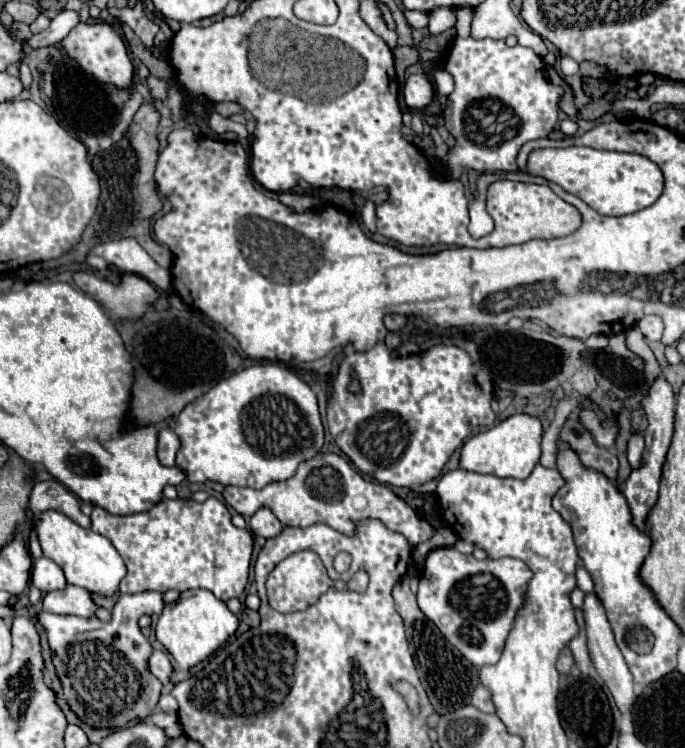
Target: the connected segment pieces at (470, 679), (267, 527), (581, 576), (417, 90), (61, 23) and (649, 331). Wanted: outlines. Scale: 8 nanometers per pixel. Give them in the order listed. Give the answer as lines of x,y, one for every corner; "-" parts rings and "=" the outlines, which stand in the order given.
403,576
399,580
399,584
393,590
393,598
395,598
395,608
399,612
399,616
405,622
405,632
407,632
407,640
409,640
409,648
413,654
413,662
417,666
421,684
435,708
437,714
449,714
457,708
463,708
467,704
471,704
471,694
473,690
479,686
479,670
455,648
451,646
441,632
437,630
437,626
425,618
425,614
419,610
415,594
409,590
409,578
=
261,508
249,520
249,528
257,536
273,538
273,536
277,536
283,530
283,524
277,520
277,516
269,508
=
583,564
577,566
577,586
583,590
583,592
593,592
593,582
591,582
591,576
589,572
585,570
=
413,74
403,84
403,98
411,108
419,110
427,108
433,102
433,96
435,96
433,82
425,74
=
61,10
61,12
51,20
51,24
49,24
47,30
43,30
43,32
31,36
31,38
37,40
39,36
43,36
43,38
45,38
43,48
47,48
47,46
63,40
77,24
79,24
79,12
75,12
75,10
=
643,316
637,322
637,328
643,332
647,340
661,340
663,336
663,320
659,316

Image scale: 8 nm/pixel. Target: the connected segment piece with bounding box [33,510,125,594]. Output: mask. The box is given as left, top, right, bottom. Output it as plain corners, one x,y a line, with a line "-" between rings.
53,510
41,512
41,516
33,516
33,528
43,554
61,566
69,584
83,586
93,594
113,594
119,590
119,582
125,576
125,562
109,538
81,528
65,514

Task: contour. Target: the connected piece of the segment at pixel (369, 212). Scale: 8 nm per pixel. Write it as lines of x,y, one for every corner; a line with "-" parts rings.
367,200
367,202
361,206
361,210
359,210
361,220
363,220
365,226
369,228
369,232
375,232
375,210
377,210
377,206
375,206
375,202
371,202
371,200

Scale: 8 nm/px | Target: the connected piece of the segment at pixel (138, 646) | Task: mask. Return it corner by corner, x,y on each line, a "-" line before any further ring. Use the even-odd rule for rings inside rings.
139,592
139,594
119,594
119,600
113,608
111,622
101,622
97,618
77,618
77,616
57,616
49,612
37,612
35,608
29,608
31,614
35,614
41,624
47,630
49,646
53,652
53,666
57,670
57,676
61,678
65,696
71,704
71,708
77,712
77,716
89,724
89,726
101,726
101,728
123,728
133,718
143,718
151,714
157,708
159,694
161,694
161,682
149,672
147,660
153,652
149,640
143,636
139,628
139,618
143,614
159,614
163,610
161,592

